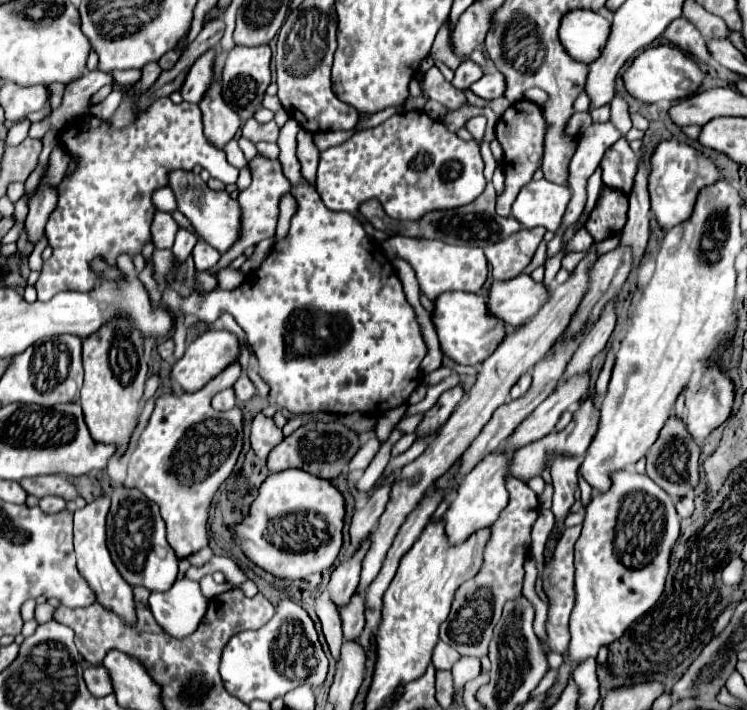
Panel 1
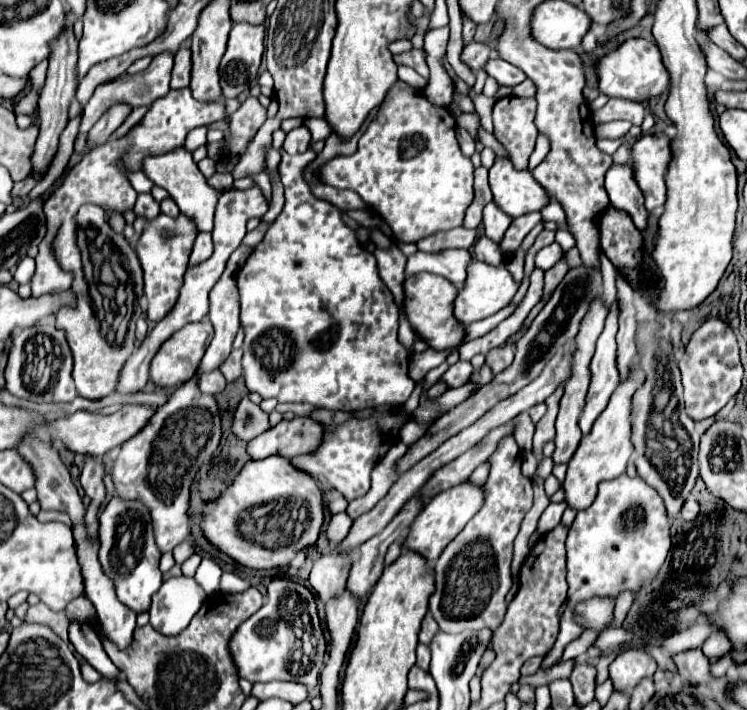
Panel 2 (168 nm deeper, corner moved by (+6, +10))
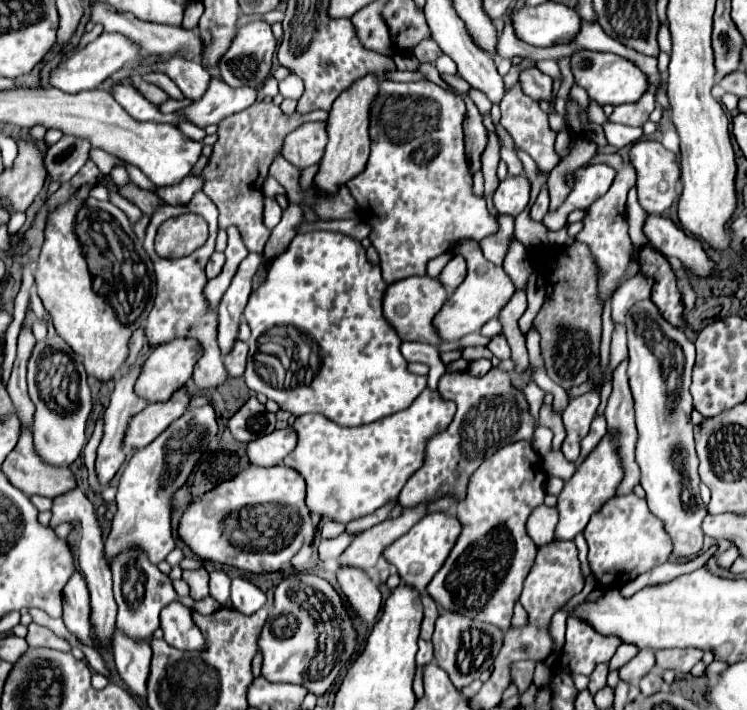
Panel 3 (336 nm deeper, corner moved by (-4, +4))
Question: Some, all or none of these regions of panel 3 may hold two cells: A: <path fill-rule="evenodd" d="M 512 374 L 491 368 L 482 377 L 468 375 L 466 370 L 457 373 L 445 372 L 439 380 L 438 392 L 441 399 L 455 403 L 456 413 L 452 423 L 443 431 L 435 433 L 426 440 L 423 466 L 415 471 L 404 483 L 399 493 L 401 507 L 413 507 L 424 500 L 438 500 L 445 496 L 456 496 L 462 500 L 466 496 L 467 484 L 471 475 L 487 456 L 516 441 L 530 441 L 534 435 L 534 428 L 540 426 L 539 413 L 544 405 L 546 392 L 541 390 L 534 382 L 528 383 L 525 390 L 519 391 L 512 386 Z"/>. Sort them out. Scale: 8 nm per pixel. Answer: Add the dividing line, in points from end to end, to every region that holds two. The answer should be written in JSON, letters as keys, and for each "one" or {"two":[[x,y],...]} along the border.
{"A":{"two":[[523,392],[528,409],[535,426]]}}

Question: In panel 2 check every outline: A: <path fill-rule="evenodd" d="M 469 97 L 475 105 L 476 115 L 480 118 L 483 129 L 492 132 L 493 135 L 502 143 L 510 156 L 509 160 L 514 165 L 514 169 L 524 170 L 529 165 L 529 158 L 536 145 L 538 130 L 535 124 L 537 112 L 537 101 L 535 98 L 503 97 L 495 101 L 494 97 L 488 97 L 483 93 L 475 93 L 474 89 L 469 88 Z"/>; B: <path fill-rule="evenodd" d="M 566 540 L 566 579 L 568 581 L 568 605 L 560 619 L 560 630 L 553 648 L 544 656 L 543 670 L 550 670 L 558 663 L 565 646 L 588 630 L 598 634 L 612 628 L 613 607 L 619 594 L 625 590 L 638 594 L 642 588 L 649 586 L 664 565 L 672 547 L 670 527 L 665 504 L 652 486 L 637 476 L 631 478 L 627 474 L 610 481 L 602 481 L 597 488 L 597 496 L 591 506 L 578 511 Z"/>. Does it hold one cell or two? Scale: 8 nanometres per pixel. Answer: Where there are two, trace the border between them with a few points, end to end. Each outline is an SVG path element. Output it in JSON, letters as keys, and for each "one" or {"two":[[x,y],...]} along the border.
{"A":{"two":[[496,101],[491,110],[493,132]]},"B":{"two":[[615,600],[609,596],[598,595],[580,600],[572,612],[573,619],[584,630]]}}

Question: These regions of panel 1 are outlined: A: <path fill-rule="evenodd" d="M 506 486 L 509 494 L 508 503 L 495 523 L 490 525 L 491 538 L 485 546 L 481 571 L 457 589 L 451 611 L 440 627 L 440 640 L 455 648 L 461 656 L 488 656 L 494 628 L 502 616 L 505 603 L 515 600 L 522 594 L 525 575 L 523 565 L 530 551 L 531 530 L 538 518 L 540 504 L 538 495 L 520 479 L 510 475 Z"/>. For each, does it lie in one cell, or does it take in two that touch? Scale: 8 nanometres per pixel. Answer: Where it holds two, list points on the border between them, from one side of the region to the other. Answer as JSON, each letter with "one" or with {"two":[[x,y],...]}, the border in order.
{"A":"one"}

